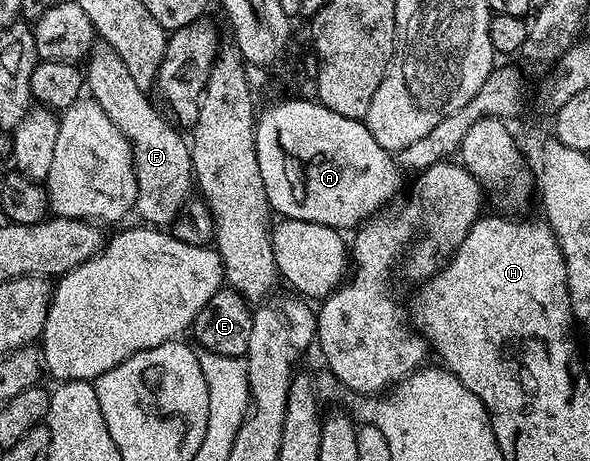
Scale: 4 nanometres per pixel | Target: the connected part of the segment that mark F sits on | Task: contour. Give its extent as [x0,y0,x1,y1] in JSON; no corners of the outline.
[87,46,194,229]

